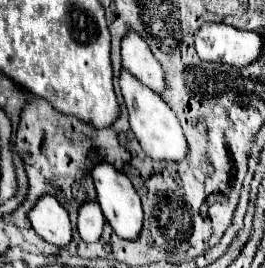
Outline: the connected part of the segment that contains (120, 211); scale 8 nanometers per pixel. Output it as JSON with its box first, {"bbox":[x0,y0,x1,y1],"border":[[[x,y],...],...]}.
{"bbox":[92,163,142,239],"border":[[[98,163],[92,169],[92,181],[102,213],[112,229],[124,239],[136,239],[142,227],[142,207],[130,179],[114,165]]]}

